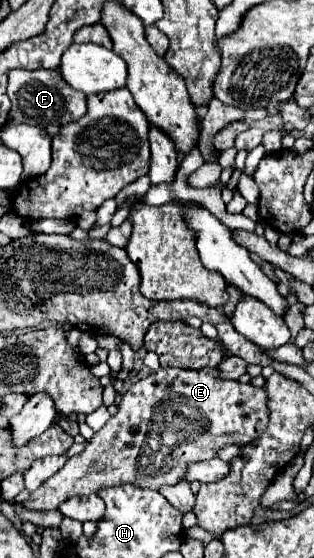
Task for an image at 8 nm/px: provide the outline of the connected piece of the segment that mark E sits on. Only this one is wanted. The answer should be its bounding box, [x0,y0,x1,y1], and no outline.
[23,368,269,510]

